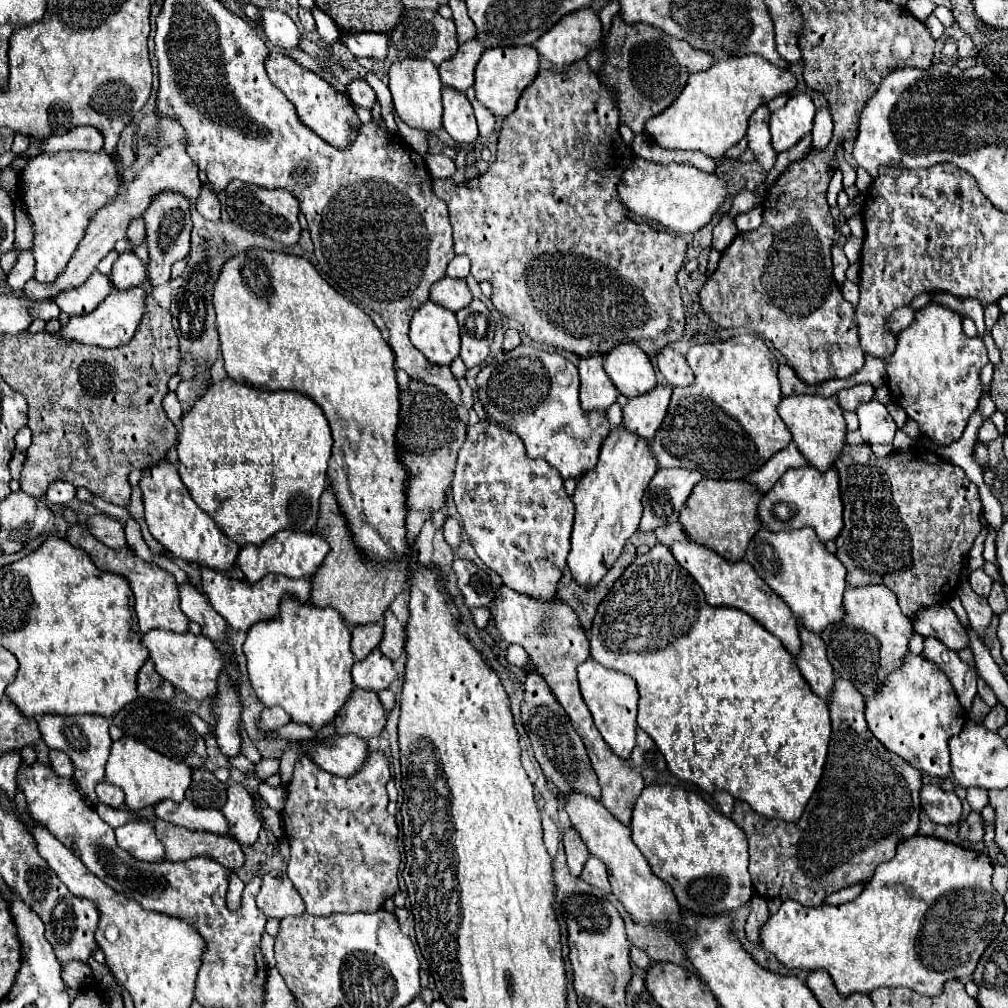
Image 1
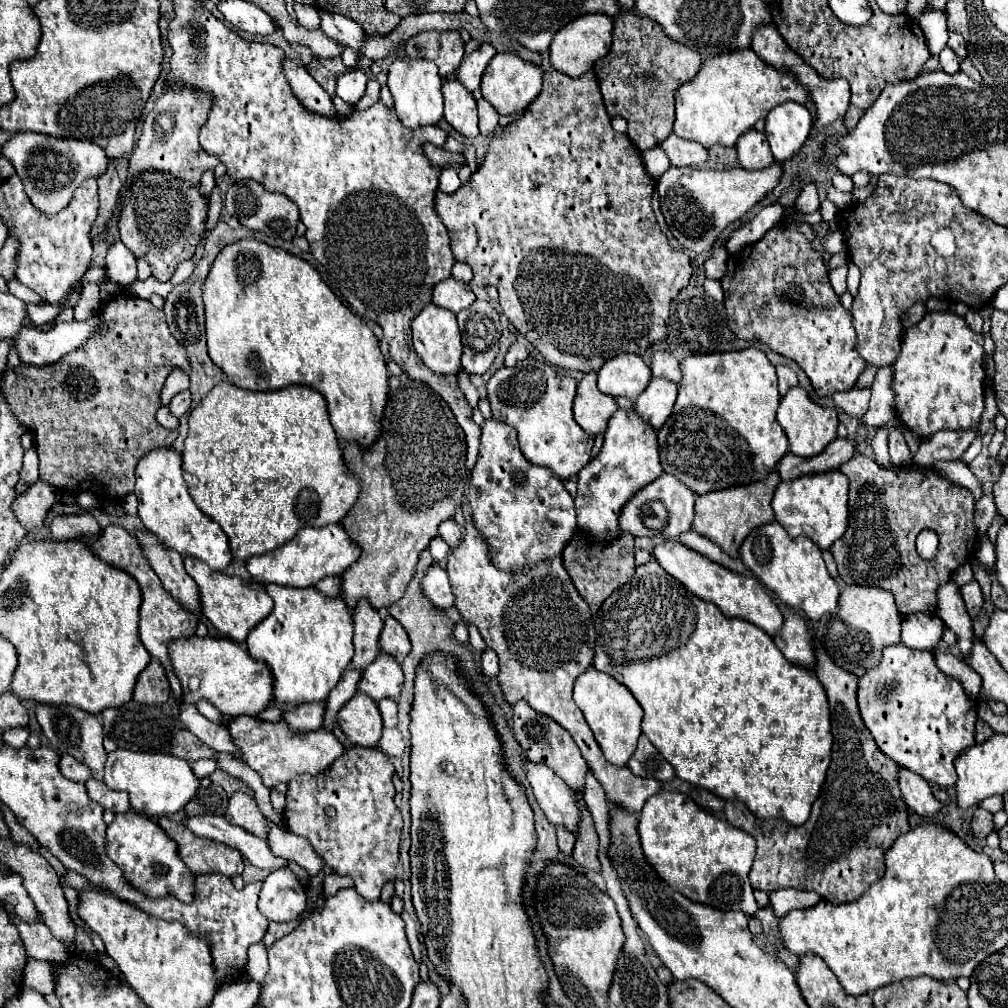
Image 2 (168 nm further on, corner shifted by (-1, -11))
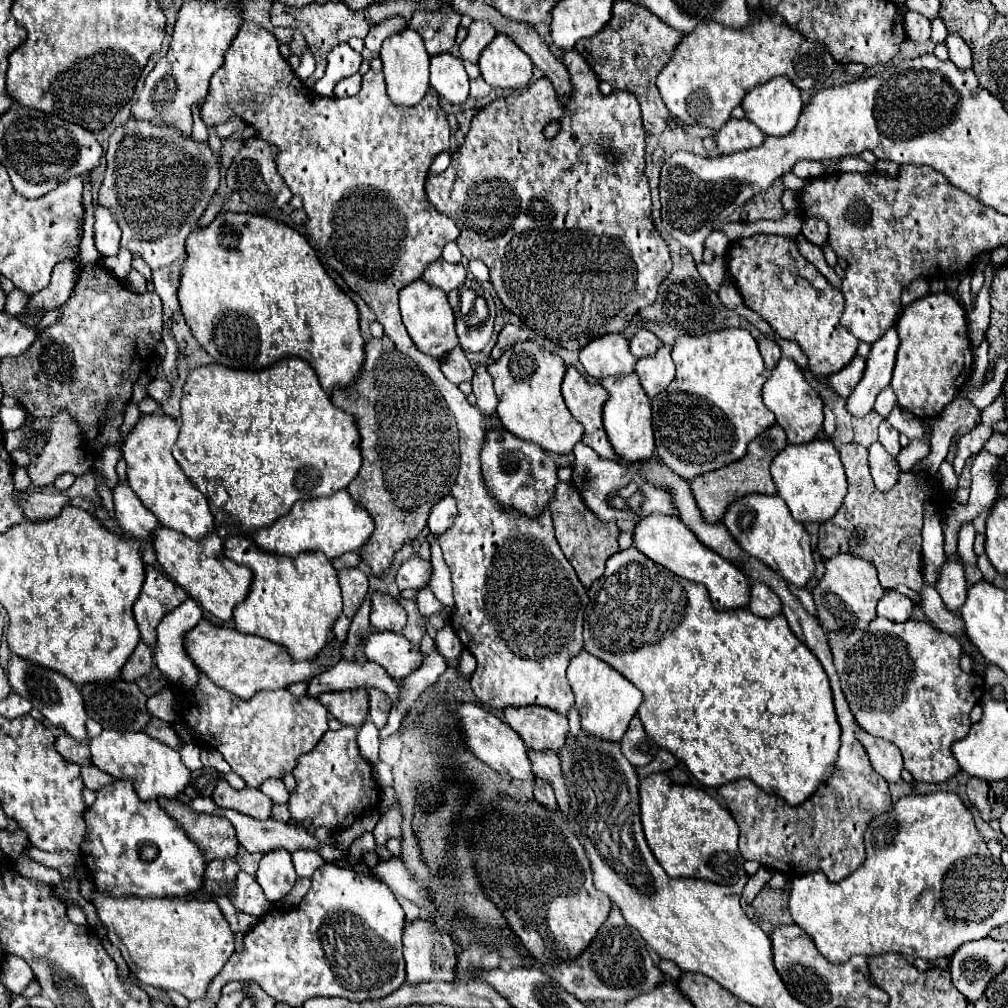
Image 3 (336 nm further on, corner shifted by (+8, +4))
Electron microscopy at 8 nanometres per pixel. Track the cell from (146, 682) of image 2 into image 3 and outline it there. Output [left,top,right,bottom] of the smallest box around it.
[121,641,153,681]

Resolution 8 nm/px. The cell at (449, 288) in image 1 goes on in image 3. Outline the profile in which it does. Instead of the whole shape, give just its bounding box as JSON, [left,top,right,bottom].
[423,259,467,293]

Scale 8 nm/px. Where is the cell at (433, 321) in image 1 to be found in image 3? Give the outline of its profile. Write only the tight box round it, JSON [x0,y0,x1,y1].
[399,279,459,359]

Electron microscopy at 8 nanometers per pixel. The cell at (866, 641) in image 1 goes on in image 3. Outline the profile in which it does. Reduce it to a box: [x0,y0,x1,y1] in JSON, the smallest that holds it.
[811,553,885,633]

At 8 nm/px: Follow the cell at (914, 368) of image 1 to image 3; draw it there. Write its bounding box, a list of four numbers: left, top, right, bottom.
[891,293,973,419]

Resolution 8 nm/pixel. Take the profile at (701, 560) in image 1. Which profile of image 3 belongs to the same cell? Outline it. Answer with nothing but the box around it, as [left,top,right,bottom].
[633,515,749,611]

